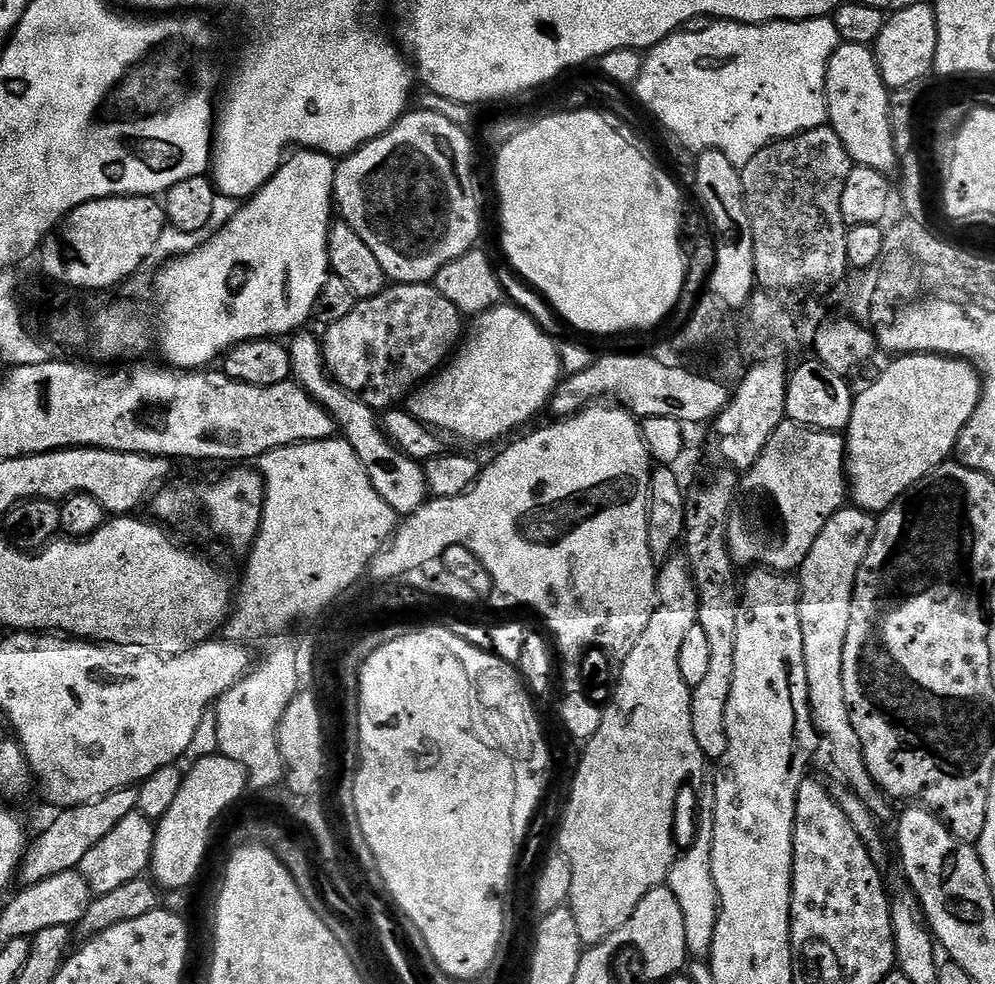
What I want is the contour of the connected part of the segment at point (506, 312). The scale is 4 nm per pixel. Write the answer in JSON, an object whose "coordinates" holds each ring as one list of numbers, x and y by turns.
{"coordinates":[[497,306,475,317,472,333,467,333,451,359,407,397,406,410,411,416,468,444,492,444,503,436,511,437,515,428,530,423,543,408,545,411,549,407,552,391,562,379,557,345,552,345,551,338,526,313,504,307]]}

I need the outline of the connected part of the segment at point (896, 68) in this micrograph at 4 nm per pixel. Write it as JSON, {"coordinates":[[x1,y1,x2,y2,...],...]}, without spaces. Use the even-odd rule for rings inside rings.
{"coordinates":[[914,2,908,8,897,8,885,19,882,34,878,34,874,45,878,70,884,85,890,90,920,84,923,76,936,66,938,50,938,22,931,3]]}

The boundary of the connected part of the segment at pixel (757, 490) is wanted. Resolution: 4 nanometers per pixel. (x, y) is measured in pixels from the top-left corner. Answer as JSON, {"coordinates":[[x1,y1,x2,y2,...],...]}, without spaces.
{"coordinates":[[785,419,784,423,778,426,778,430,774,430,770,442,766,442,766,446,762,450,758,462,754,462,754,466,747,469,739,477,736,499,732,505,732,509,728,511,728,553,731,554,735,564,744,570,757,568,781,574,795,573,802,566,806,554,810,554,810,546,814,546,814,538,818,538,818,534,822,534,822,526,826,526,826,522,839,508,845,507,846,497,848,495,845,437,839,432,819,432,816,428,804,428,800,424,795,424,790,419]]}

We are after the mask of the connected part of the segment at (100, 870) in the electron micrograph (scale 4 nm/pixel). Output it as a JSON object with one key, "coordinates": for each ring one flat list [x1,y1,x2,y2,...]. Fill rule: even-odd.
{"coordinates":[[139,811,126,814,98,846,93,846,86,858,82,858,79,871,86,878,96,896,110,894,110,890,118,890,118,886,126,886,126,882,134,882,134,878,145,875,152,863,154,838,156,837,156,824,148,816]]}

